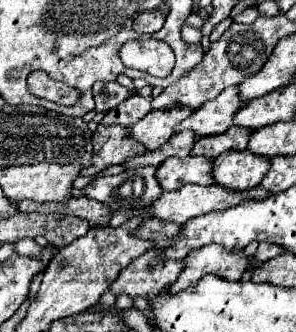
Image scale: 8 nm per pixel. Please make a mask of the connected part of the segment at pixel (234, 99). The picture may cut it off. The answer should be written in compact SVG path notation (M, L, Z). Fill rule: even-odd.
M226 87L226 91L222 91L216 99L204 103L188 119L178 123L174 131L180 133L184 129L190 129L198 137L220 135L234 125L234 115L240 107L242 107L242 97L238 95L238 87Z

